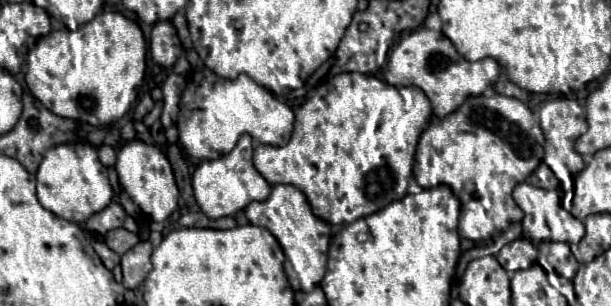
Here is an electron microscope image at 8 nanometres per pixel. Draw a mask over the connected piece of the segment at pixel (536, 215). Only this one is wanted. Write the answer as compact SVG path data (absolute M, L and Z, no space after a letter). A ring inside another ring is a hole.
M517 184L515 190L513 190L513 198L525 214L525 218L523 218L523 236L527 240L531 240L533 244L539 244L543 240L577 244L585 236L583 222L573 218L567 210L563 210L558 190L543 190L543 188L535 188L531 184Z

